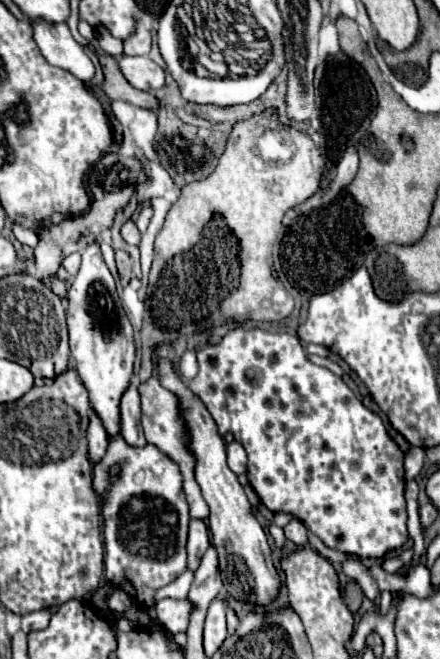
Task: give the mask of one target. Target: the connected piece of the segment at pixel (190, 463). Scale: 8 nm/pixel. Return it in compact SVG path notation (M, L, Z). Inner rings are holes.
M150 376L148 382L140 384L140 398L142 398L142 428L144 428L144 434L146 434L146 440L150 444L158 446L174 462L178 462L178 466L182 470L182 476L184 476L184 492L186 492L188 504L190 504L190 516L204 520L208 516L208 510L206 510L206 502L200 494L200 486L194 480L194 458L190 456L190 452L184 446L188 438L184 434L184 426L182 426L182 420L180 420L178 398L172 392L168 392L166 388L160 386L158 376Z

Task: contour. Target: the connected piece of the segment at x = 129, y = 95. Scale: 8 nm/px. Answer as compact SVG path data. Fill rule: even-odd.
M90 46L90 48L100 60L100 66L104 72L104 82L100 88L110 100L122 100L122 102L128 102L128 104L138 106L138 108L158 108L158 100L150 92L142 92L142 90L130 86L130 82L122 76L114 56L98 54L94 50L94 46Z

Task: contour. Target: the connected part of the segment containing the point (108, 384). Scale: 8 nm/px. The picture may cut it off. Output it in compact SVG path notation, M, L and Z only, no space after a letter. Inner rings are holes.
M92 242L82 252L80 270L68 290L68 330L70 350L80 380L84 382L94 412L100 416L108 436L120 432L120 396L130 384L134 368L132 326L116 294L114 278L102 258L100 246Z

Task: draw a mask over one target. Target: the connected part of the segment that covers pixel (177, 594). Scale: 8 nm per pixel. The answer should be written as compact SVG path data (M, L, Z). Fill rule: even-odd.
M186 570L186 572L184 572L182 576L178 576L172 584L168 584L168 586L160 588L160 590L154 594L154 600L158 602L158 600L162 600L162 598L166 598L166 596L176 598L176 600L184 600L184 598L186 598L186 594L188 594L188 590L190 590L192 578L194 578L194 574L192 574L190 570Z

